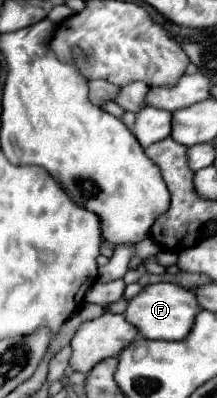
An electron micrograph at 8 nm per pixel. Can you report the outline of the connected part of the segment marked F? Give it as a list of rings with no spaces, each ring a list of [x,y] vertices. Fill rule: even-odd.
[[[151,284],[139,296],[129,300],[125,318],[149,340],[181,340],[193,330],[195,316],[201,312],[193,290],[185,290],[177,284]]]

